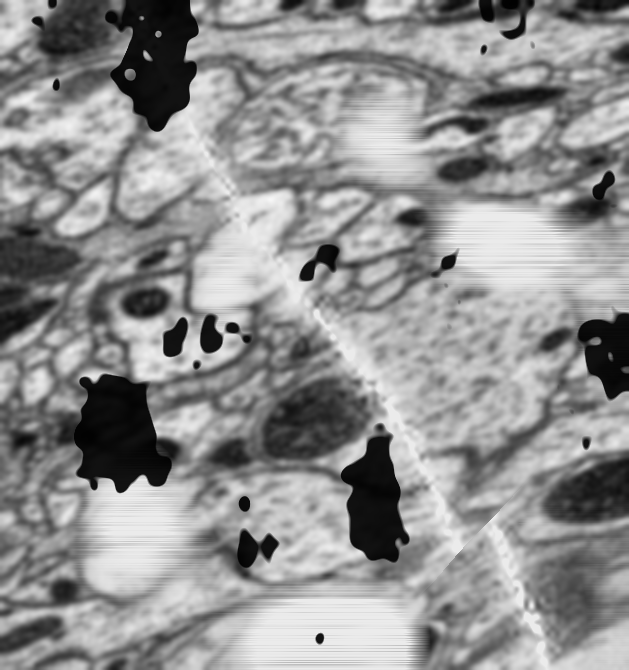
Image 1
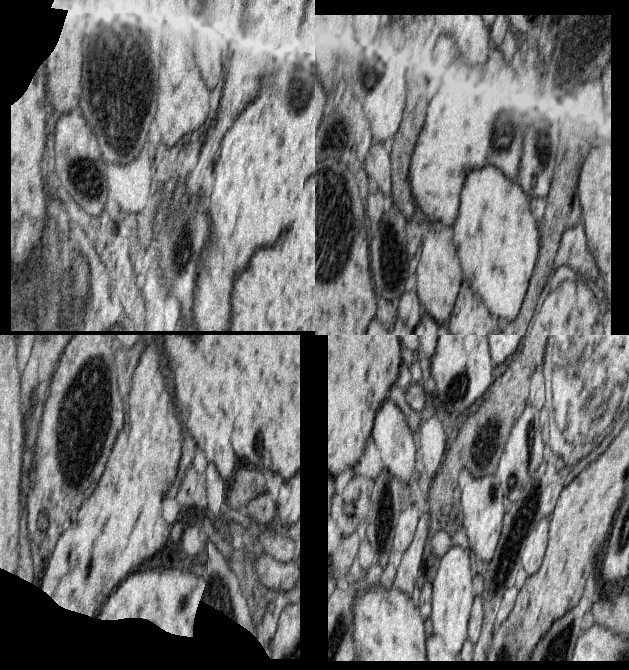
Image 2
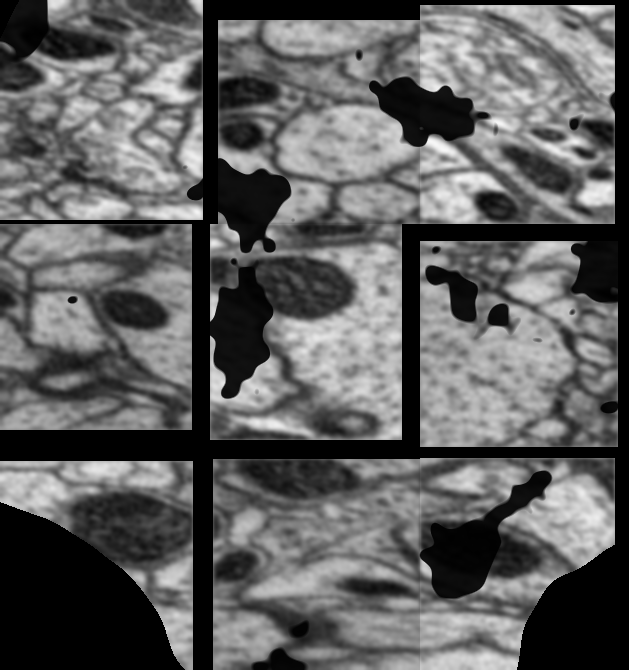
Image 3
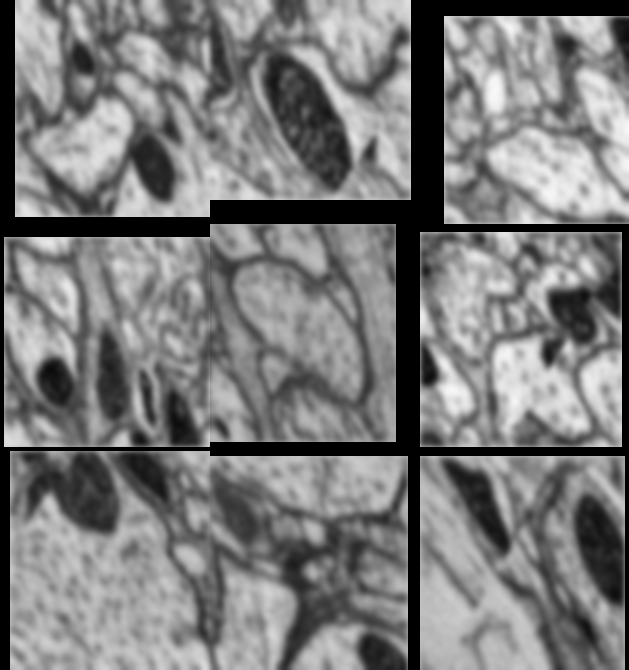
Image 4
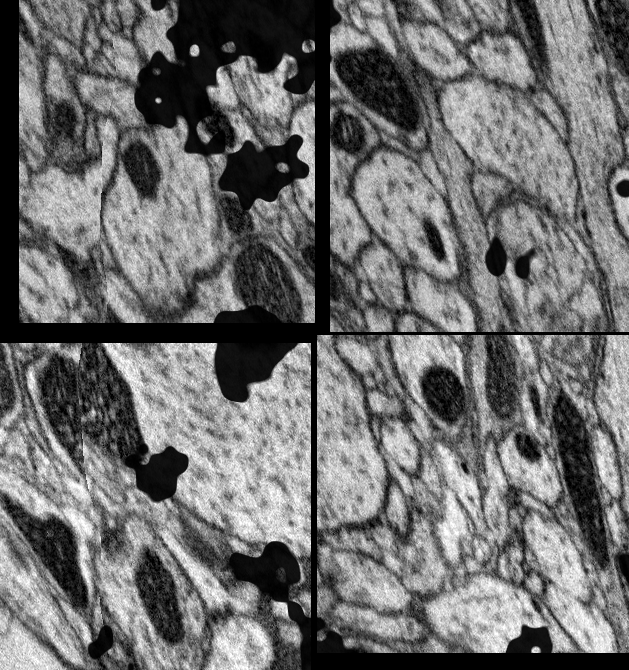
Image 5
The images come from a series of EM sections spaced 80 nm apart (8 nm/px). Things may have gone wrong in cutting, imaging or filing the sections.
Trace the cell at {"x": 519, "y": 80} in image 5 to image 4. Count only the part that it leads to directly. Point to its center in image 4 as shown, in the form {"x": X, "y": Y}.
{"x": 298, "y": 239}

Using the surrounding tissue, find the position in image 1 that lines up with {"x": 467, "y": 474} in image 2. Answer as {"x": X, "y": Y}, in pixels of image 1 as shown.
{"x": 497, "y": 164}

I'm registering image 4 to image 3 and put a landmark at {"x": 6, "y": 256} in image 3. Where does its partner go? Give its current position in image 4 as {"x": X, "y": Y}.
{"x": 120, "y": 30}

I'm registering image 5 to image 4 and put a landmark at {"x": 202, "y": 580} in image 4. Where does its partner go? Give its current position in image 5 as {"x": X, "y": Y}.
{"x": 369, "y": 369}

